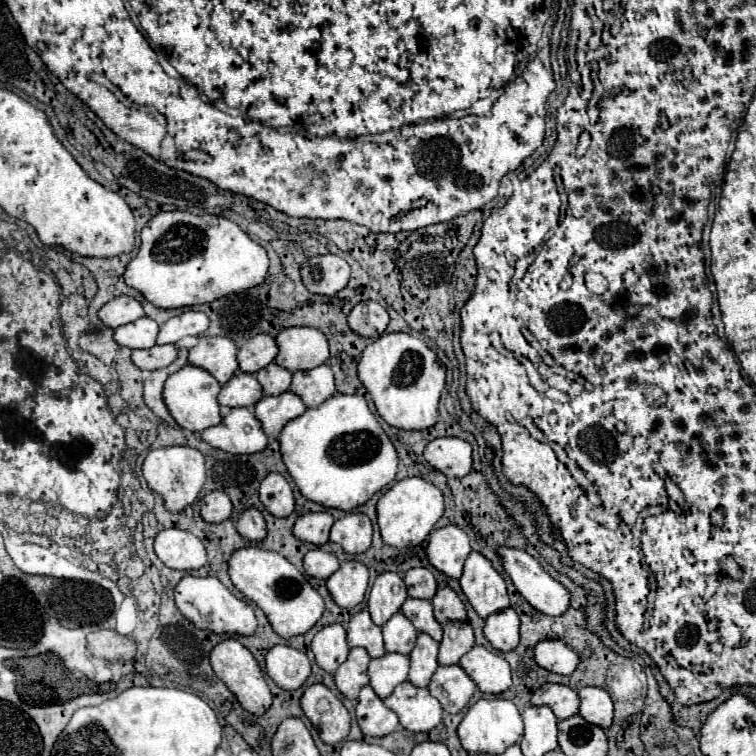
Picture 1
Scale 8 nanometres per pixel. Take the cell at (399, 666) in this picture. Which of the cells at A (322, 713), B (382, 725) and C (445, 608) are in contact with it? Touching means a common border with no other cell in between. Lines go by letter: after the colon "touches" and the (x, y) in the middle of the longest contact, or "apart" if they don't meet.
A: apart
B: touches (375, 691)
C: apart

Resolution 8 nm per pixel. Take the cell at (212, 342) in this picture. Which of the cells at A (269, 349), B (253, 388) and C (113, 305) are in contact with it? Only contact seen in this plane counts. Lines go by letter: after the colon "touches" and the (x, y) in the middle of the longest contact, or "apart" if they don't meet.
A: touches (236, 359)
B: touches (230, 379)
C: apart

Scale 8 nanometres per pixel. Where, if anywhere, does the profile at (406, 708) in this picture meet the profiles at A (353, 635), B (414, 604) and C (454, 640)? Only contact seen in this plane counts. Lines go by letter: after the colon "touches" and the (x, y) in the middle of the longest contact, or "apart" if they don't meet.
A: apart
B: apart
C: apart

